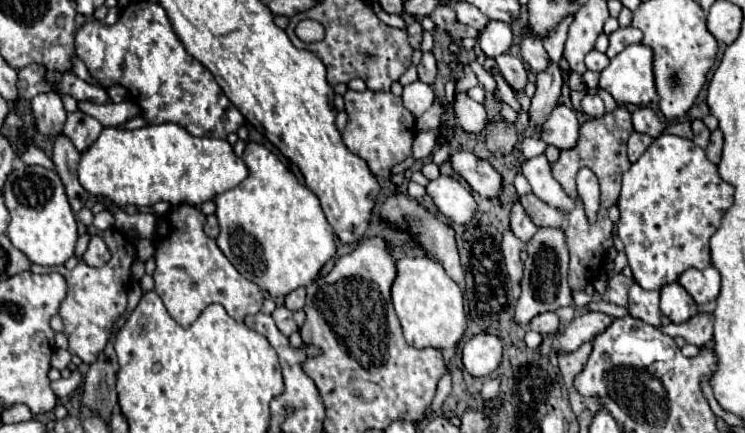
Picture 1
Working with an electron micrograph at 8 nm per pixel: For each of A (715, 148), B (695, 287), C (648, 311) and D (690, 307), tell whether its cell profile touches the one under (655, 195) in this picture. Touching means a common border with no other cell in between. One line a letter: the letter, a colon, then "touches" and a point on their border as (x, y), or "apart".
A: touches (708, 158)
B: touches (692, 267)
C: touches (644, 289)
D: touches (667, 283)

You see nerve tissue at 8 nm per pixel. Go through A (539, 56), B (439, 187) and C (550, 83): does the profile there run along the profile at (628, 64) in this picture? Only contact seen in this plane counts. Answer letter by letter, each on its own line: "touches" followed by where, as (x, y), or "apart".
A: apart
B: apart
C: apart

